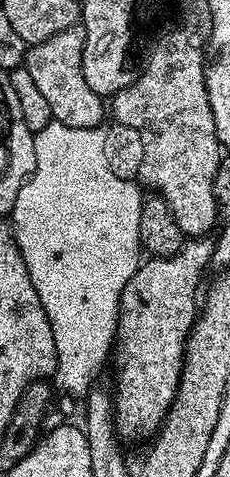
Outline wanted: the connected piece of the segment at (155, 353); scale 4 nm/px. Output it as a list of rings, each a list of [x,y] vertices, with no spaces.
[[[194,237],[189,241],[183,242],[182,248],[174,255],[169,255],[163,259],[153,257],[147,258],[145,261],[139,262],[136,273],[132,273],[132,277],[128,281],[128,285],[124,285],[122,296],[118,302],[118,325],[116,328],[116,342],[112,347],[112,367],[114,363],[114,387],[112,386],[112,398],[114,401],[114,425],[119,436],[134,439],[137,435],[142,435],[145,431],[150,433],[157,432],[170,411],[170,406],[174,404],[174,394],[178,391],[178,380],[182,377],[182,356],[186,349],[186,340],[190,338],[190,331],[194,328],[194,321],[200,311],[200,291],[198,295],[198,282],[202,279],[202,274],[206,271],[206,266],[211,266],[214,258],[214,243],[206,237]]]

